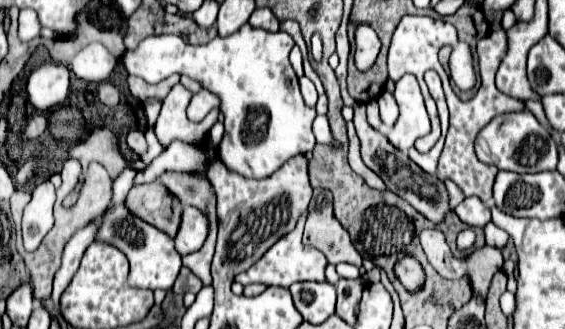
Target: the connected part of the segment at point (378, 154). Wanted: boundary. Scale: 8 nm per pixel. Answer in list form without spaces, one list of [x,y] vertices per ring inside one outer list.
[[[355,104],[353,106],[353,124],[355,124],[355,130],[357,130],[357,136],[361,140],[361,158],[365,162],[367,168],[371,168],[383,182],[385,186],[399,194],[403,200],[407,200],[415,210],[419,210],[425,218],[429,218],[431,222],[439,224],[445,214],[449,212],[449,204],[447,204],[447,190],[445,190],[445,184],[437,178],[437,176],[429,176],[425,172],[421,172],[421,168],[417,164],[413,164],[409,160],[409,156],[405,152],[399,152],[397,148],[393,148],[389,144],[389,140],[377,132],[375,128],[371,128],[367,124],[367,118],[365,118],[365,104]]]

